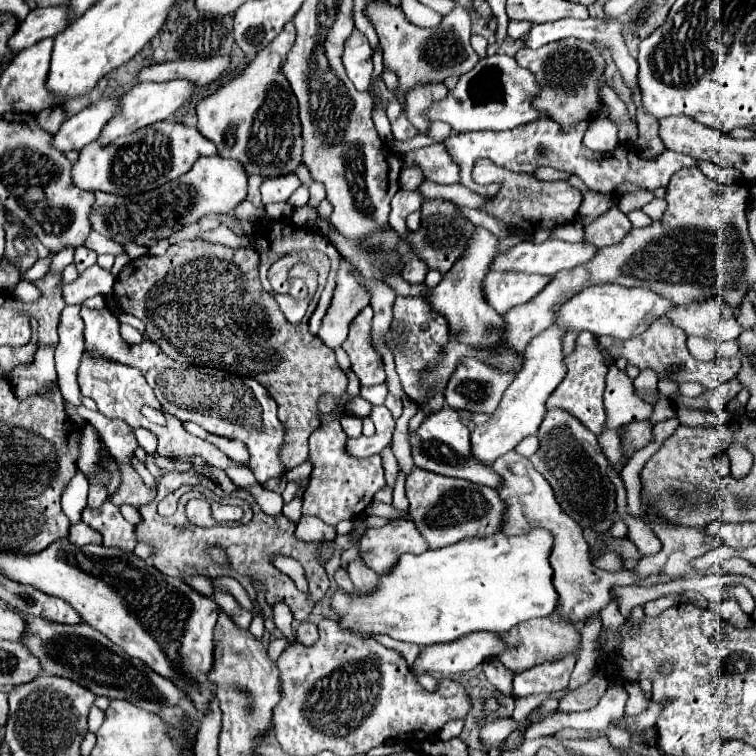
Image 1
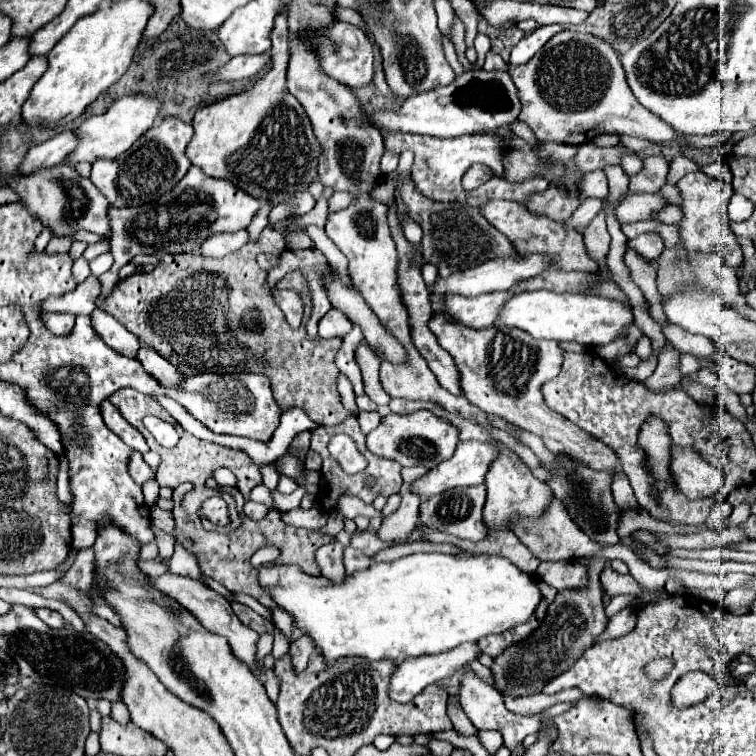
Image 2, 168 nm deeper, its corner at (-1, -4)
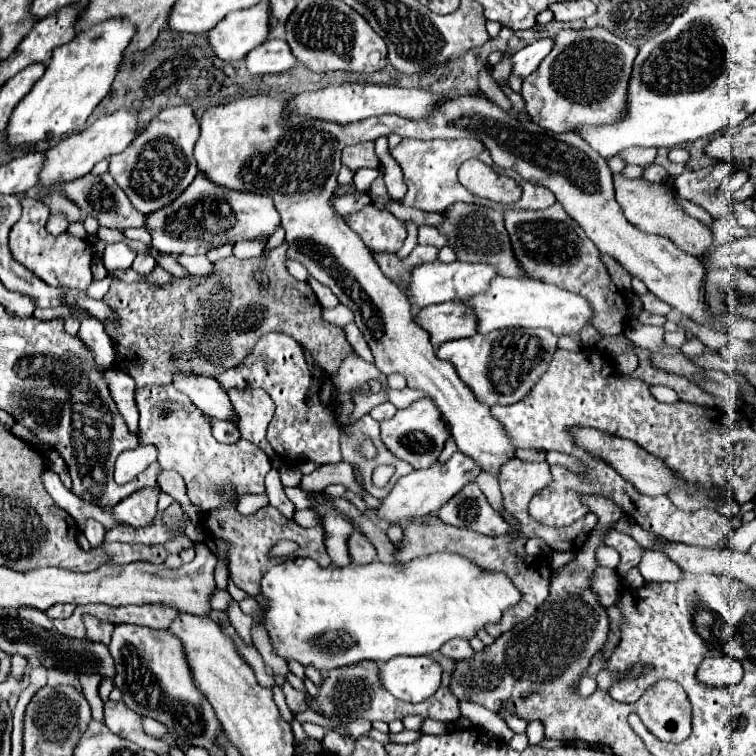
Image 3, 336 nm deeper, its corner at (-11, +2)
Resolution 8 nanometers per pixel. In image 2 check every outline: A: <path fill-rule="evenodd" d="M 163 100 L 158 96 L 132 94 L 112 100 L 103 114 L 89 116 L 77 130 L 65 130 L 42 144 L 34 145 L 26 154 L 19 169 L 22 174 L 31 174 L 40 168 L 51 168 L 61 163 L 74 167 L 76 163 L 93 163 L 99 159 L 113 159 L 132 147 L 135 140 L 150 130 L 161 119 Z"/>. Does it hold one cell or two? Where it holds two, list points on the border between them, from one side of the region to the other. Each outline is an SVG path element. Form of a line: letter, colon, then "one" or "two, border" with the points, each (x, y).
A: two, border (77, 130), (77, 144), (65, 162)

